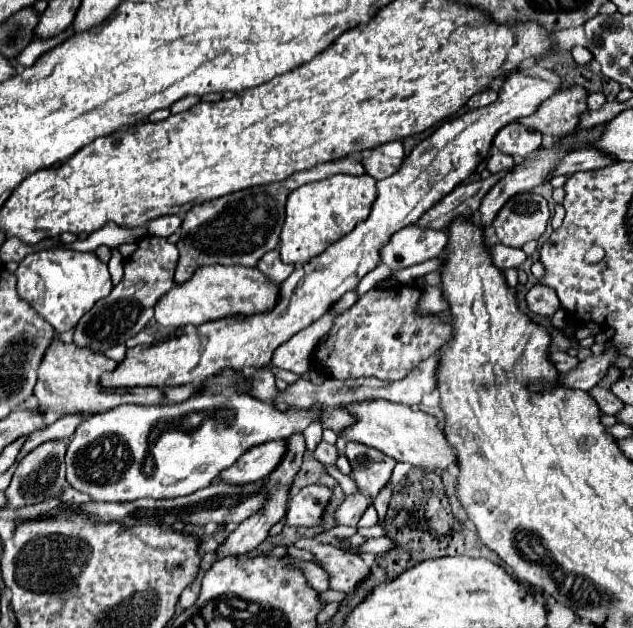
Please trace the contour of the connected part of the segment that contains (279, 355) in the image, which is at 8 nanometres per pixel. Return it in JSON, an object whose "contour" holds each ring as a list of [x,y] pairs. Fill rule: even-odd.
{"contour":[[[347,291],[323,317],[319,317],[309,327],[305,327],[297,335],[293,335],[289,341],[279,345],[273,353],[271,363],[281,369],[289,369],[297,375],[307,373],[309,365],[311,365],[311,355],[315,351],[315,345],[319,343],[319,337],[331,329],[333,317],[337,317],[337,313],[347,311],[355,301],[357,301],[355,291]]]}

